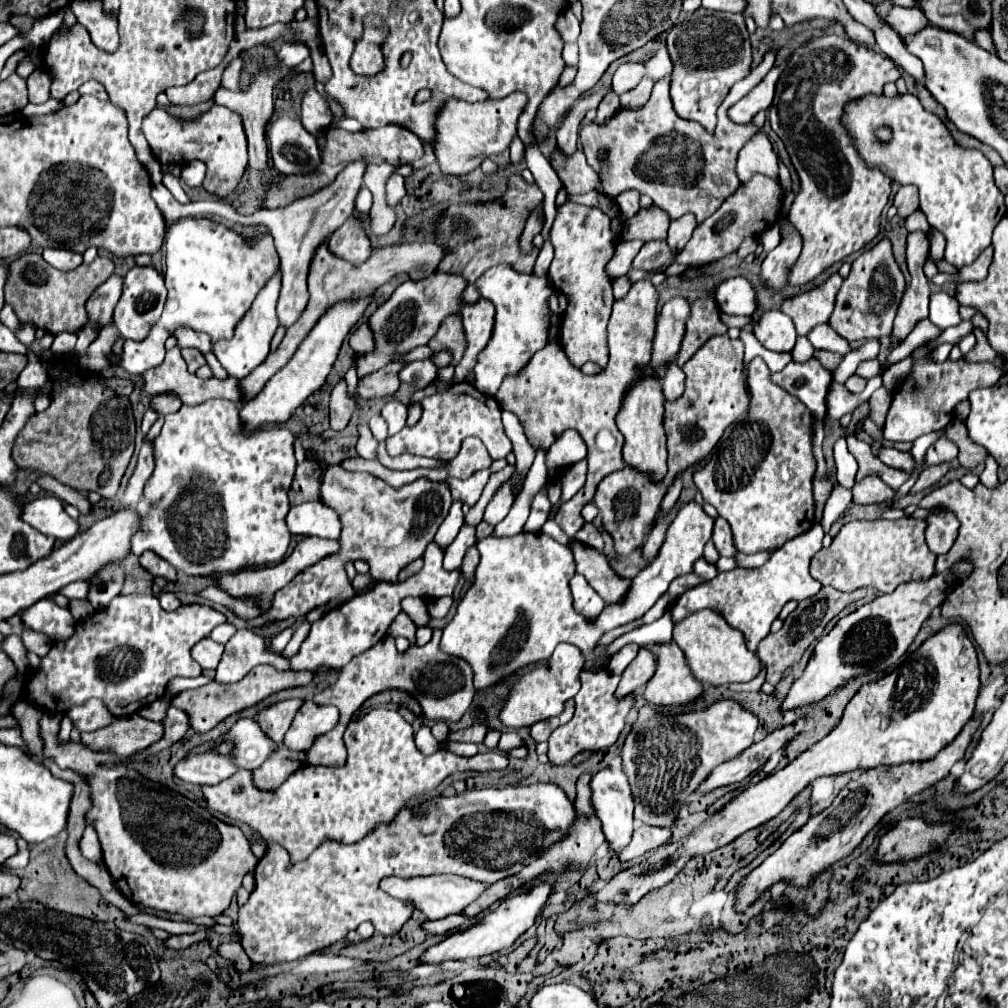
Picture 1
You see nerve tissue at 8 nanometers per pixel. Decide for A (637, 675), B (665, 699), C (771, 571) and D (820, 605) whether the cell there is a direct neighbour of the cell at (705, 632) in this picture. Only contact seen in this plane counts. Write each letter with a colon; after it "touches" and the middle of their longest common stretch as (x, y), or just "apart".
A: apart
B: touches (686, 662)
C: touches (724, 621)
D: touches (761, 660)

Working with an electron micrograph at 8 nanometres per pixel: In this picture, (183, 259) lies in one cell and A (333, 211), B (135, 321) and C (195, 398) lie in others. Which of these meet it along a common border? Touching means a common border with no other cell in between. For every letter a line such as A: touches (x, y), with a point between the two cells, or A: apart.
A: touches (276, 251)
B: touches (160, 314)
C: touches (155, 365)

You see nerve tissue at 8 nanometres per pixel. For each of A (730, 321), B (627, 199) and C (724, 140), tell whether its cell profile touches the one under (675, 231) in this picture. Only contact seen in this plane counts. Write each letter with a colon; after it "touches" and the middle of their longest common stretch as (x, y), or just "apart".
A: apart
B: apart
C: touches (687, 213)

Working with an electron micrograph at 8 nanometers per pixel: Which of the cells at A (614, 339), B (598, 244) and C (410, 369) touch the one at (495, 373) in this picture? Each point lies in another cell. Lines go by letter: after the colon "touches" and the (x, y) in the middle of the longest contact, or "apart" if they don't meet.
A: touches (521, 371)
B: touches (550, 281)
C: apart

